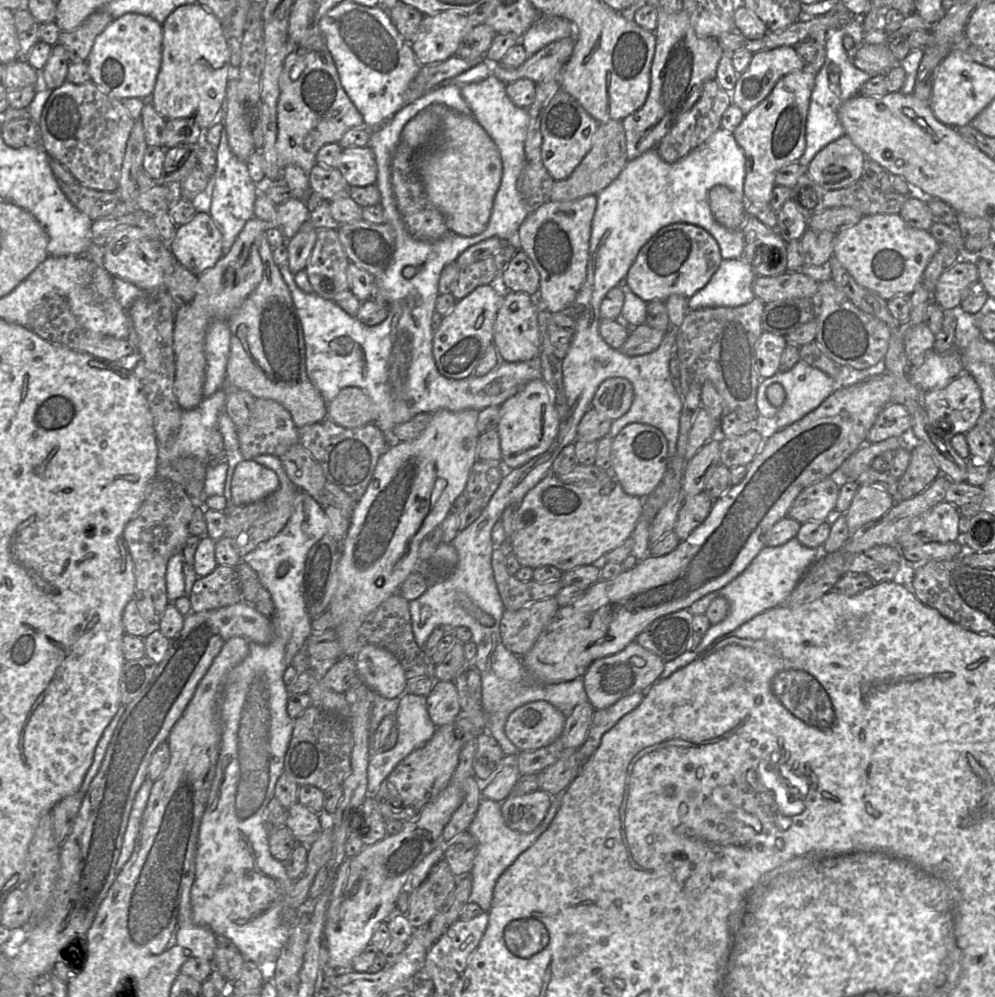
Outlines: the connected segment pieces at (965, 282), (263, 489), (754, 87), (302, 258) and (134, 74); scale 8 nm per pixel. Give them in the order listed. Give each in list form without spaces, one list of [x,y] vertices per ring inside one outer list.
[[[971,258],[960,259],[939,277],[933,291],[933,301],[942,310],[949,310],[960,306],[962,293],[974,282],[979,281],[978,268]]]
[[[243,459],[233,472],[231,480],[231,495],[233,504],[237,506],[260,501],[280,486],[277,474],[256,462]]]
[[[792,46],[754,53],[747,69],[737,78],[731,92],[732,103],[746,115],[770,94],[780,78],[806,67]]]
[[[308,220],[291,239],[287,240],[287,263],[291,273],[296,274],[305,269],[317,240],[317,233],[318,228]]]
[[[126,13],[113,21],[96,37],[86,64],[93,82],[109,97],[150,98],[162,60],[162,25],[151,17]]]

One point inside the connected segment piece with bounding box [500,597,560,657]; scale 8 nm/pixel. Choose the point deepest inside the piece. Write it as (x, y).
(519, 629)

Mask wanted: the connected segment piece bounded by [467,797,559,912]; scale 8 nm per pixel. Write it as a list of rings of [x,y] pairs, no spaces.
[[[552,797],[552,803],[541,823],[530,833],[519,833],[506,825],[501,813],[501,803],[481,798],[476,815],[467,832],[477,841],[477,854],[469,873],[472,880],[470,901],[478,904],[483,912],[488,912],[491,907],[494,887],[499,877],[549,827],[558,809],[559,798]]]

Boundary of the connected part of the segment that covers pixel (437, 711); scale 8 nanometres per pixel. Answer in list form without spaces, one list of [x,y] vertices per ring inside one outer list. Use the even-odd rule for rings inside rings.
[[[435,681],[426,697],[429,716],[438,728],[454,722],[461,714],[456,685],[453,681]]]

